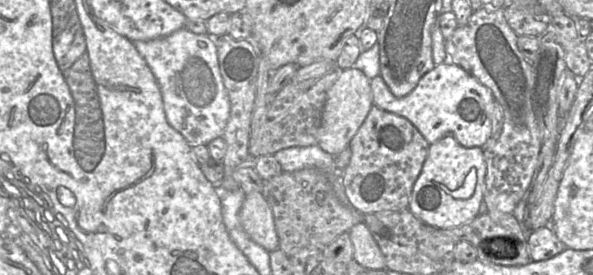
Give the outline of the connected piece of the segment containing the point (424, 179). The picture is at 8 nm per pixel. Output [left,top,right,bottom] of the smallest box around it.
[408,135,485,229]

